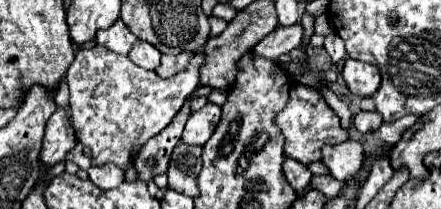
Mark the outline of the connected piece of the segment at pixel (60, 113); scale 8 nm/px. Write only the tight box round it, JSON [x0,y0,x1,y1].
[39,108,77,168]

